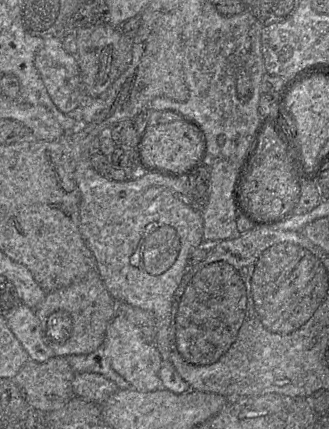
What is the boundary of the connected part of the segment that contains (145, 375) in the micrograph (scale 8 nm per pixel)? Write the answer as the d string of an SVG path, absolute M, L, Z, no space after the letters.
M115 317L107 327L102 349L112 368L129 383L131 389L152 392L161 388L160 352L155 343L146 339L141 329L135 324L123 317Z

